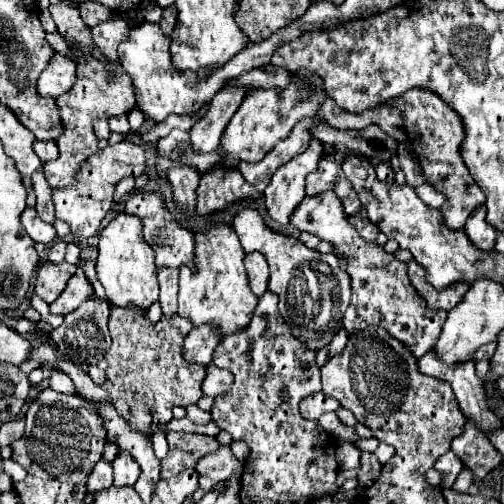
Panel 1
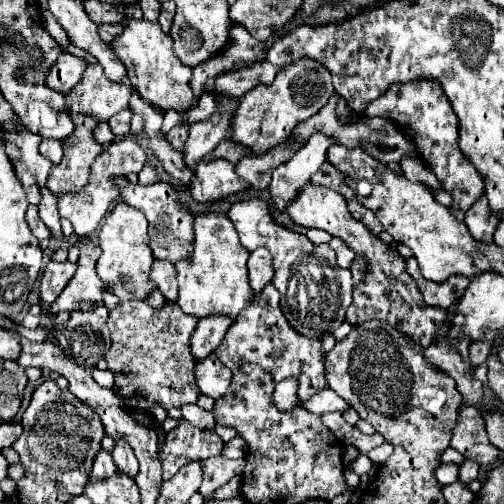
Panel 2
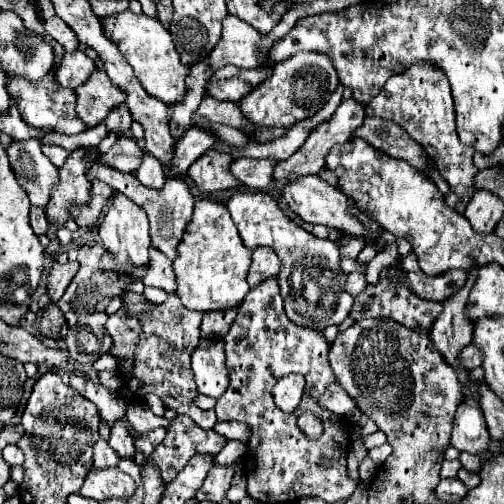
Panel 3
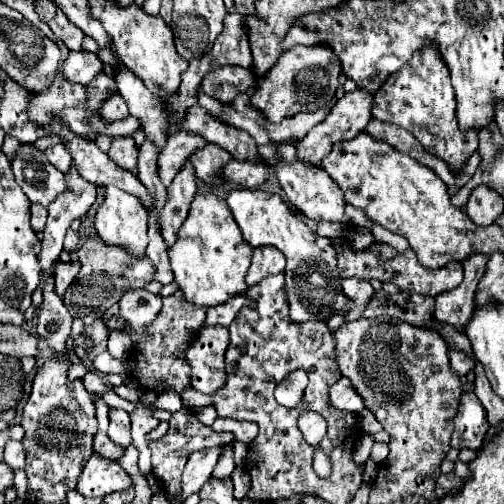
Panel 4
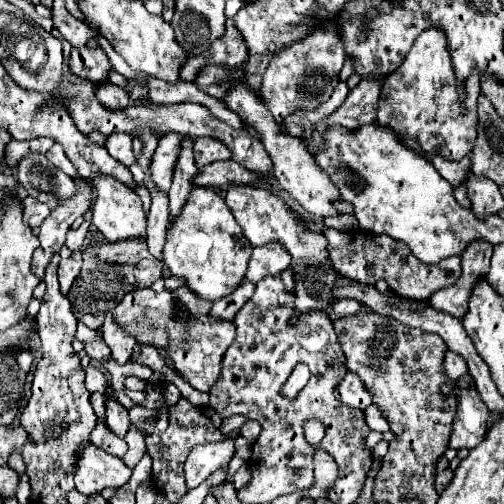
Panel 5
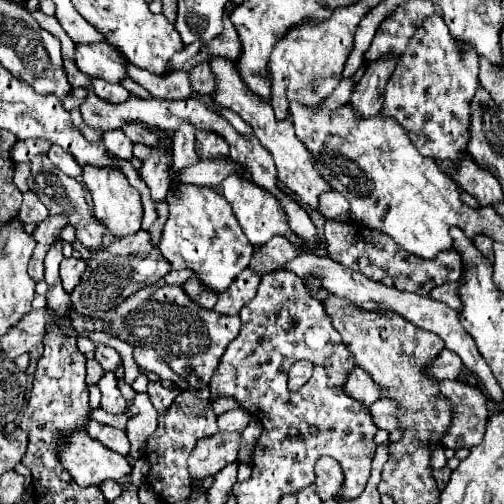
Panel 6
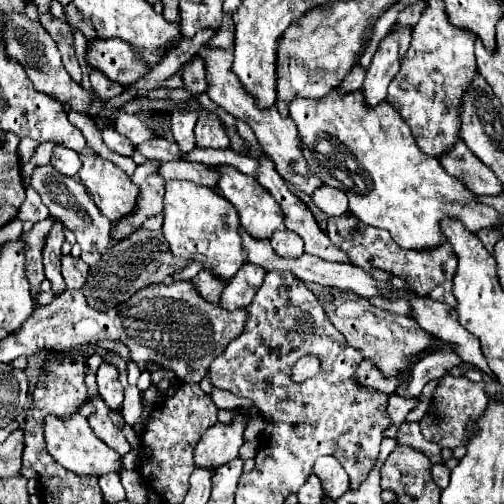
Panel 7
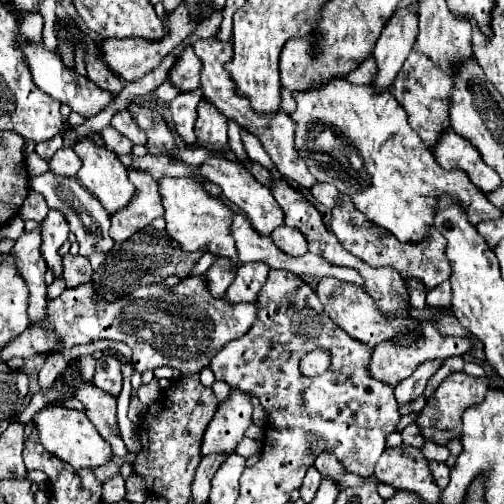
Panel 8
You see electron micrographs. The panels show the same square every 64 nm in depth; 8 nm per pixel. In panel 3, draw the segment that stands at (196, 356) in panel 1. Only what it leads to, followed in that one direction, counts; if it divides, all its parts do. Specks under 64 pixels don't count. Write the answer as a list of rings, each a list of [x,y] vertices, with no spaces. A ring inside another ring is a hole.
[[[228,308],[228,312],[204,312],[202,318],[202,336],[226,336],[230,324],[236,318],[238,308]]]

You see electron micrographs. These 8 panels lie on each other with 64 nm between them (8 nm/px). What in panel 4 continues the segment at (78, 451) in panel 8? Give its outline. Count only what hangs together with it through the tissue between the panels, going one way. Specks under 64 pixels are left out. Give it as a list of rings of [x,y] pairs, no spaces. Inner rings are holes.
[[[92,452],[82,468],[76,490],[86,498],[102,498],[110,492],[128,488],[128,484],[132,484],[132,478],[116,460],[104,460],[104,456]]]

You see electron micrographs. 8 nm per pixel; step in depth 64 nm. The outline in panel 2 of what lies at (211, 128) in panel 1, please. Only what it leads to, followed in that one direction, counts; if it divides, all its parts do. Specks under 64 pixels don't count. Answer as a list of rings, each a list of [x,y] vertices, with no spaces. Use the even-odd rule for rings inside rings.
[[[218,96],[220,102],[220,114],[214,114],[208,120],[196,122],[190,126],[190,136],[184,144],[184,164],[188,164],[190,168],[194,168],[198,164],[198,160],[202,160],[206,154],[210,154],[216,144],[222,138],[228,138],[230,134],[230,120],[228,116],[236,110],[236,100],[228,100],[224,96]]]

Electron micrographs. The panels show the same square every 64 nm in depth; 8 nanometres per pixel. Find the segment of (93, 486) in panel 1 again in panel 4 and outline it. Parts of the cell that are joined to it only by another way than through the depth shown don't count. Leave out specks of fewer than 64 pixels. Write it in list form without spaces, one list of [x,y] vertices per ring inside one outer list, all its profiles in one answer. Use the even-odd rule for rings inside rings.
[[[100,431],[93,438],[93,450],[104,458],[110,458],[110,460],[118,460],[124,454],[122,448],[116,448],[116,444],[110,440],[107,434]]]

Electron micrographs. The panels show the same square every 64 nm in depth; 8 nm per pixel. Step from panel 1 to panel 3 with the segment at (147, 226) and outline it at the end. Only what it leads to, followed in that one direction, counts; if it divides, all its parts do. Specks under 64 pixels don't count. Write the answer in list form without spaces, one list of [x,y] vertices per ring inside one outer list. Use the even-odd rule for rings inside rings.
[[[96,156],[92,160],[92,164],[88,166],[88,172],[86,172],[88,180],[100,180],[108,186],[112,186],[114,190],[122,192],[124,196],[128,196],[130,200],[134,200],[138,206],[142,206],[148,214],[148,220],[150,220],[150,238],[152,238],[152,244],[162,250],[170,260],[176,256],[176,246],[186,230],[186,224],[190,222],[192,218],[192,208],[194,208],[194,194],[186,182],[184,176],[178,176],[178,178],[172,178],[172,180],[166,180],[162,192],[156,192],[152,188],[146,188],[142,186],[134,174],[124,174],[124,172],[116,172],[116,168],[108,168],[108,164],[100,164],[100,156]]]

